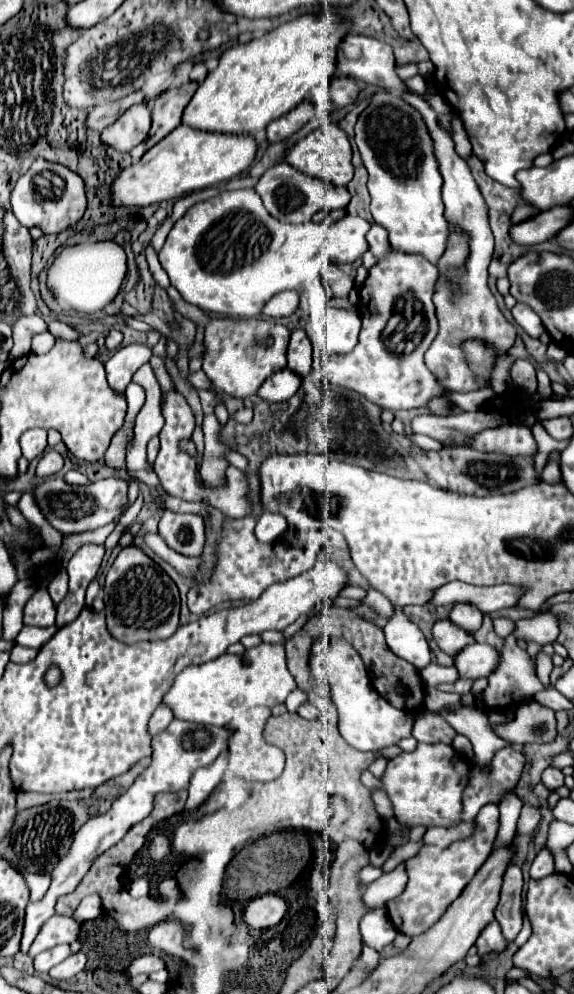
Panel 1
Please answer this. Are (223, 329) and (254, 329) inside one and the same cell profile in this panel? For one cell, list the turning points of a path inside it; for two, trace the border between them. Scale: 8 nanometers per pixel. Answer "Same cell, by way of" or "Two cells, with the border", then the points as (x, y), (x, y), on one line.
Same cell, by way of (238, 327)

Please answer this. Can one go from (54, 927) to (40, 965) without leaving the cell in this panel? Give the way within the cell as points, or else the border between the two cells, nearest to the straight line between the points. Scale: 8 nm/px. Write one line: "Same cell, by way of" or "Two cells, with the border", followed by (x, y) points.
Two cells, with the border (30, 960), (34, 959), (37, 954), (45, 950), (51, 950), (55, 946), (61, 944), (69, 945)

